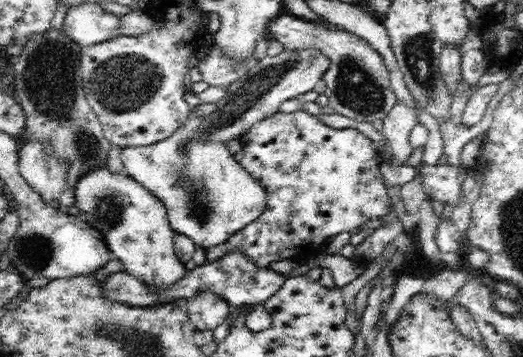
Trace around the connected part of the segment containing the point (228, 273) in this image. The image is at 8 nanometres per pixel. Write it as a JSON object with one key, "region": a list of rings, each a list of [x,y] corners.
{"region":[[[230,255],[218,261],[206,262],[190,270],[184,280],[173,285],[169,297],[186,300],[193,297],[196,292],[211,289],[224,297],[231,307],[264,305],[266,301],[276,296],[285,286],[287,278],[266,268],[259,268],[250,260],[240,255]]]}

